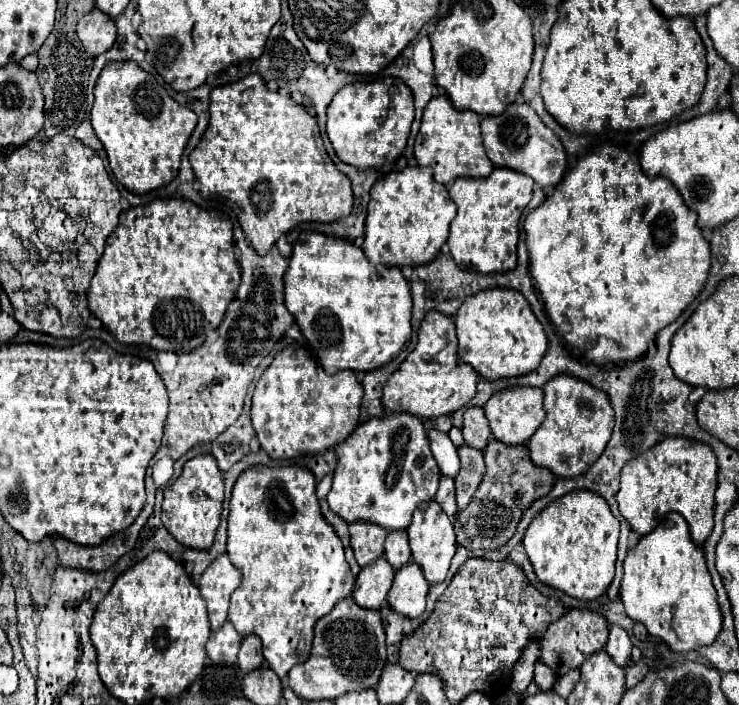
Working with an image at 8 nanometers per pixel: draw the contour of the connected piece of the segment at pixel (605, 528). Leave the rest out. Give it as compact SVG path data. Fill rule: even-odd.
M582 489L556 499L534 517L522 543L540 583L560 589L574 599L592 601L604 595L614 579L618 533L620 523L604 497Z

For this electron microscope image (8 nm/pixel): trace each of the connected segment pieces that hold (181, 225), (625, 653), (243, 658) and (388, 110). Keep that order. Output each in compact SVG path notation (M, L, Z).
M172 199L172 201L152 201L150 205L144 207L132 207L128 211L122 213L118 227L112 231L112 235L106 239L104 245L104 253L98 261L96 273L92 277L92 285L88 291L88 307L92 311L94 317L98 317L116 337L120 343L130 345L130 343L138 343L138 345L150 345L158 351L174 351L174 353L188 353L196 347L200 347L206 339L206 331L216 329L228 309L228 303L234 299L236 289L240 285L240 267L238 261L234 259L234 239L232 239L232 221L228 219L228 215L220 213L220 211L206 211L198 205L194 205L192 201L186 199Z
M612 625L610 627L610 637L608 637L608 643L606 643L604 651L612 657L612 661L616 665L620 665L620 667L628 665L630 651L632 651L632 641L630 641L628 633L622 627Z
M248 635L242 641L240 653L238 653L238 667L244 673L250 673L252 669L258 669L264 665L264 657L262 657L262 645L260 639L256 635Z
M384 77L374 83L342 87L328 105L326 133L342 163L358 169L380 169L386 161L396 161L402 155L412 121L412 91L402 81Z

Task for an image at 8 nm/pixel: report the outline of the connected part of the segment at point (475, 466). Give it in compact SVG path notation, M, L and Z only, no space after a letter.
M462 445L458 449L458 457L460 457L460 471L454 477L456 505L458 505L456 513L460 513L468 505L468 499L472 499L472 493L476 491L476 487L480 485L480 477L484 475L482 451L476 451L468 445Z

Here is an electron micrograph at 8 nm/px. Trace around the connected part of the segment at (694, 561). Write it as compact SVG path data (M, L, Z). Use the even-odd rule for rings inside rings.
M668 513L652 533L644 535L638 545L628 551L624 559L620 599L632 621L642 623L652 637L662 639L676 653L688 653L702 645L710 645L722 629L722 613L716 601L716 589L704 565L702 549L690 539L688 523L680 513Z

